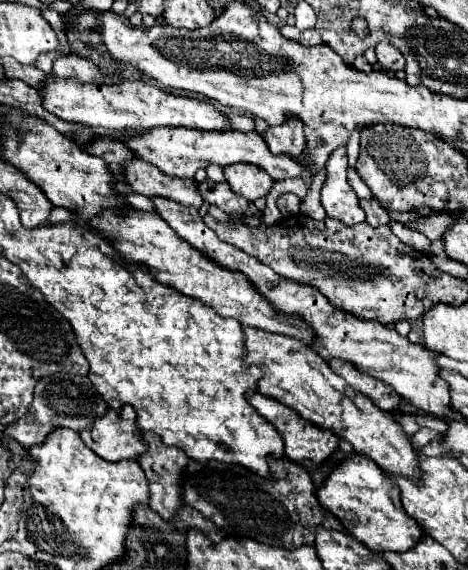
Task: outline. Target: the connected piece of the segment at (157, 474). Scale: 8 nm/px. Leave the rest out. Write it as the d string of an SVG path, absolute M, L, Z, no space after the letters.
M151 435L151 439L147 437L147 451L137 457L137 463L141 465L149 481L149 507L169 521L181 505L179 483L183 467L189 463L189 457L179 447L165 447L157 435Z

